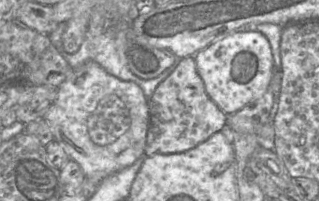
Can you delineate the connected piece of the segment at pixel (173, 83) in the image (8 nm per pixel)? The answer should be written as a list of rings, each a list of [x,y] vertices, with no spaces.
[[[194,56],[177,59],[174,70],[155,89],[148,107],[149,128],[145,156],[185,152],[221,131],[227,124],[228,115],[206,93]]]

